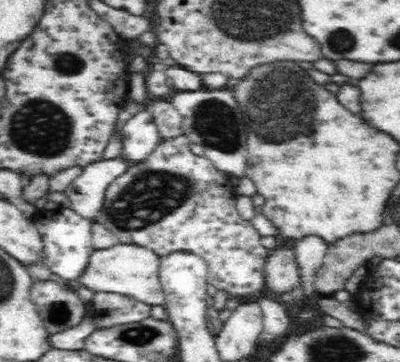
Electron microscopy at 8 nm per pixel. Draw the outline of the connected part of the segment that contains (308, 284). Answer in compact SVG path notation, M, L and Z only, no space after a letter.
M305 235L305 237L295 241L294 252L300 265L301 287L307 297L315 295L313 273L323 263L324 257L328 254L329 246L330 244L318 235Z

